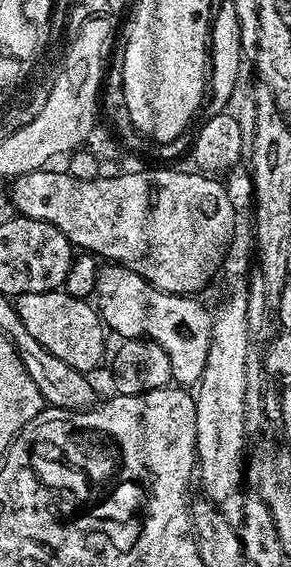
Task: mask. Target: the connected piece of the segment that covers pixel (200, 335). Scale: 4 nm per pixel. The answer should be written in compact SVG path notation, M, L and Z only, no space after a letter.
M106 264L99 269L93 297L98 298L98 317L107 331L114 333L115 330L122 340L147 338L160 344L168 352L173 381L183 388L197 387L212 340L211 311L206 311L197 297L164 292L144 280L144 276L117 264Z

